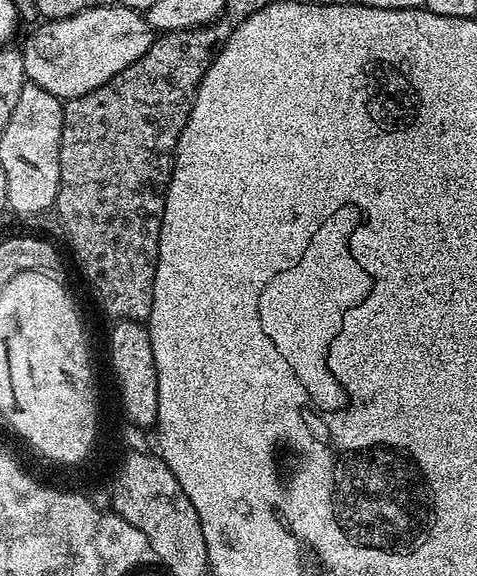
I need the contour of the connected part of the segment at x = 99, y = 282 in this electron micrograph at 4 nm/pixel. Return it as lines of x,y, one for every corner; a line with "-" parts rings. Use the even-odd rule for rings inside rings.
217,19
204,27
194,28
191,31
165,32
157,35
152,45
142,58
138,58
133,65
127,66
116,77
110,78
102,86
98,86
93,92
86,93
82,97
74,97
64,104
64,121
62,122
62,138
60,139
60,189
56,195
54,212
60,215
64,228
68,231
68,240
72,243
72,252
76,255
76,264
80,267
82,275
88,279
96,300
112,315
113,321
138,320
147,321
152,303
154,302
154,274
158,262
158,246
160,245
160,224
164,221
164,197
165,186
172,180
172,167
176,165
176,144
180,140
182,130
188,127
188,119
192,113
192,107
198,94
198,86
206,74
206,70
212,64
214,50
224,47
224,43
230,38
234,27
233,21
-
132,284
140,287
140,292
128,292

